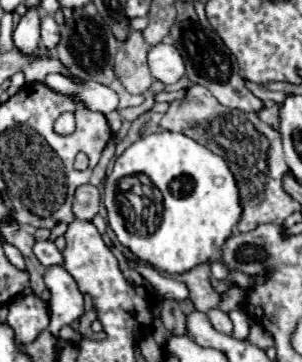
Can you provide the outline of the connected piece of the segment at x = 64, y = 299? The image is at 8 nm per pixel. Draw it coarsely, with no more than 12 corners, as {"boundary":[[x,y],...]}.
{"boundary":[[49,266],[53,336],[83,318],[83,294],[61,266]]}

